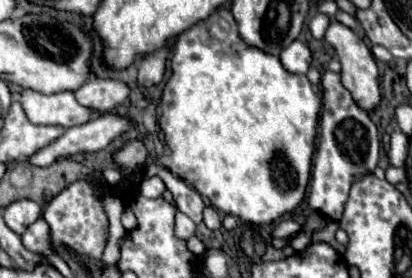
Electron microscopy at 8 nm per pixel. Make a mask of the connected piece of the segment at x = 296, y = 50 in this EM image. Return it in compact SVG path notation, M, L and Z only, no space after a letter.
M296 39L292 45L288 45L288 49L284 49L280 53L280 61L282 61L284 69L290 73L306 73L310 67L310 61L312 61L312 53L306 43Z

